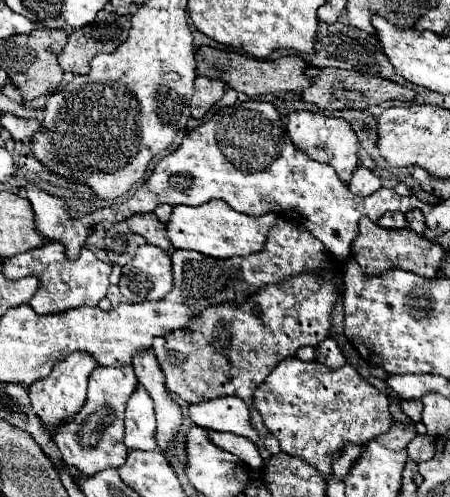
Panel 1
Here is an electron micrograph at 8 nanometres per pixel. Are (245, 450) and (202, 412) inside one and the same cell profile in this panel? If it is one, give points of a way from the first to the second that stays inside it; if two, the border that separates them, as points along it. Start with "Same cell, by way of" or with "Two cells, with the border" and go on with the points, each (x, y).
Two cells, with the border (208, 430), (229, 432), (232, 434), (242, 435), (244, 438), (251, 440), (254, 444), (259, 445)

